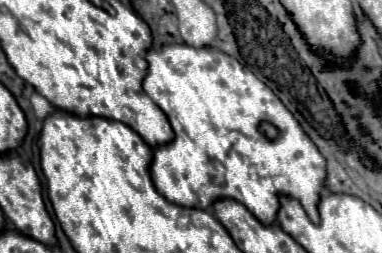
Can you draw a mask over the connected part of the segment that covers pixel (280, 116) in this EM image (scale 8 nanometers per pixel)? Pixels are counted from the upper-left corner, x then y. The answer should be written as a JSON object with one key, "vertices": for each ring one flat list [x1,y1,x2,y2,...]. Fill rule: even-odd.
{"vertices":[[163,44,145,50,143,58,147,62,143,90,165,112,175,134,171,142,153,148,149,174,159,194,173,204,201,210,207,210,217,198,233,198,263,224,273,224,279,210,277,194,285,192,301,202,313,222,319,222,317,202,325,184,325,158,321,158,317,146,309,142,309,136,301,130,299,122,289,114,283,102,247,66,211,45,195,48,187,44],[261,122,269,122,277,128,273,140,259,130]]}

